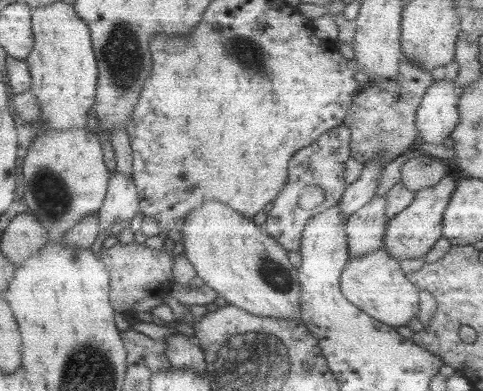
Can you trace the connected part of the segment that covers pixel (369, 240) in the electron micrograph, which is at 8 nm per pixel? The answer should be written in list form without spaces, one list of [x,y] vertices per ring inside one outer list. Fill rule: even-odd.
[[[374,194],[368,203],[354,211],[347,219],[345,233],[350,259],[376,251],[383,245],[387,219],[384,196]]]

